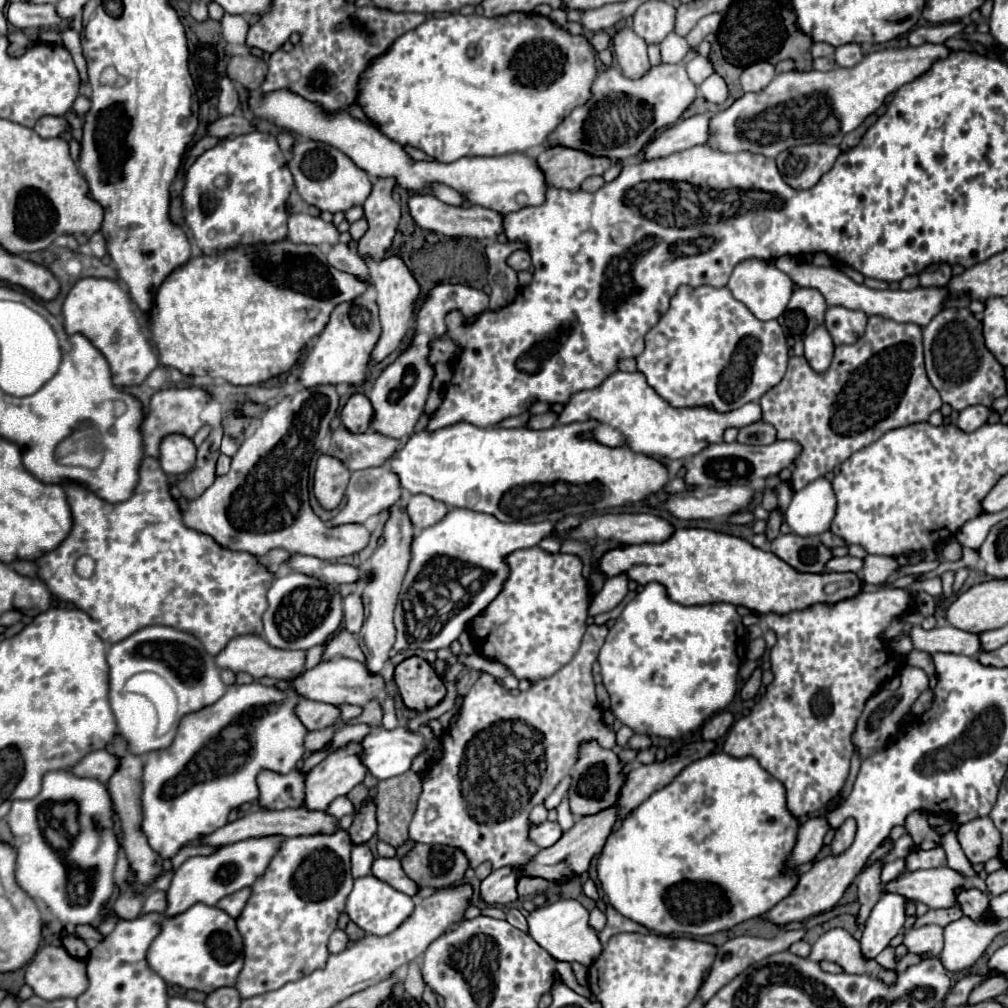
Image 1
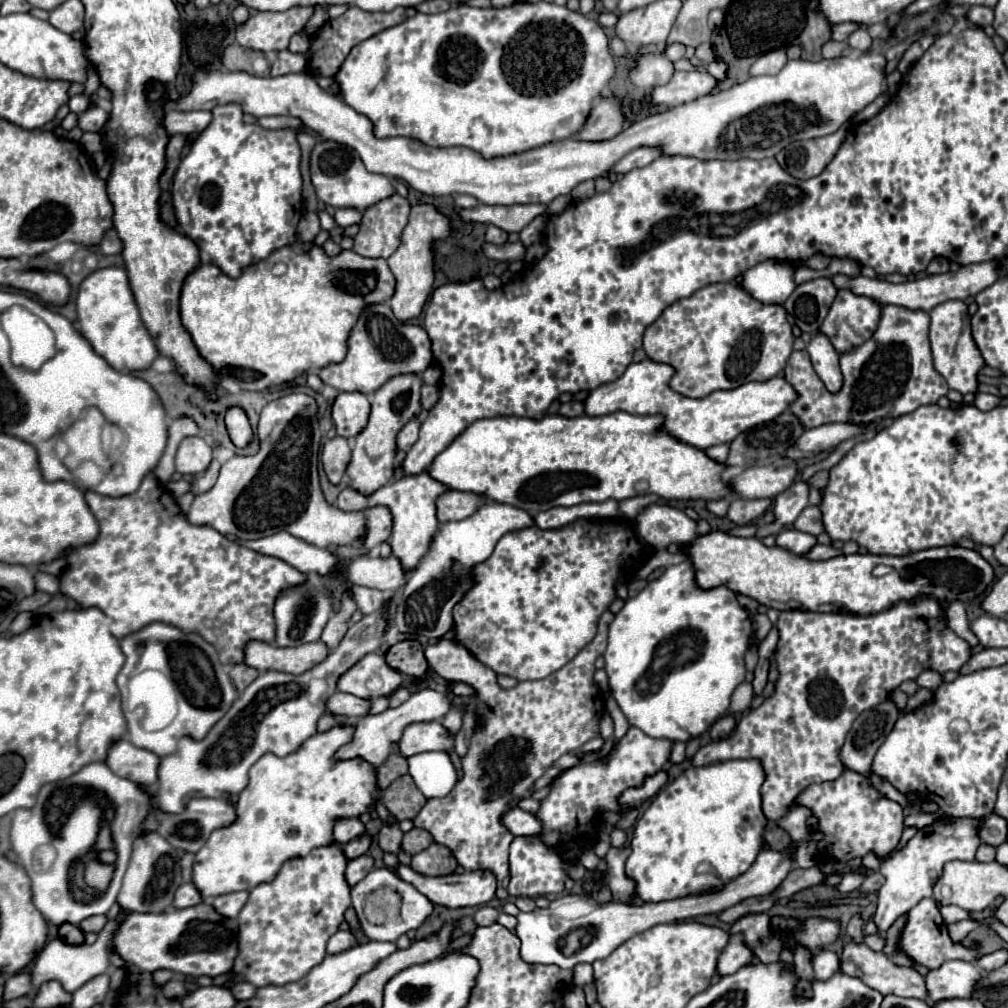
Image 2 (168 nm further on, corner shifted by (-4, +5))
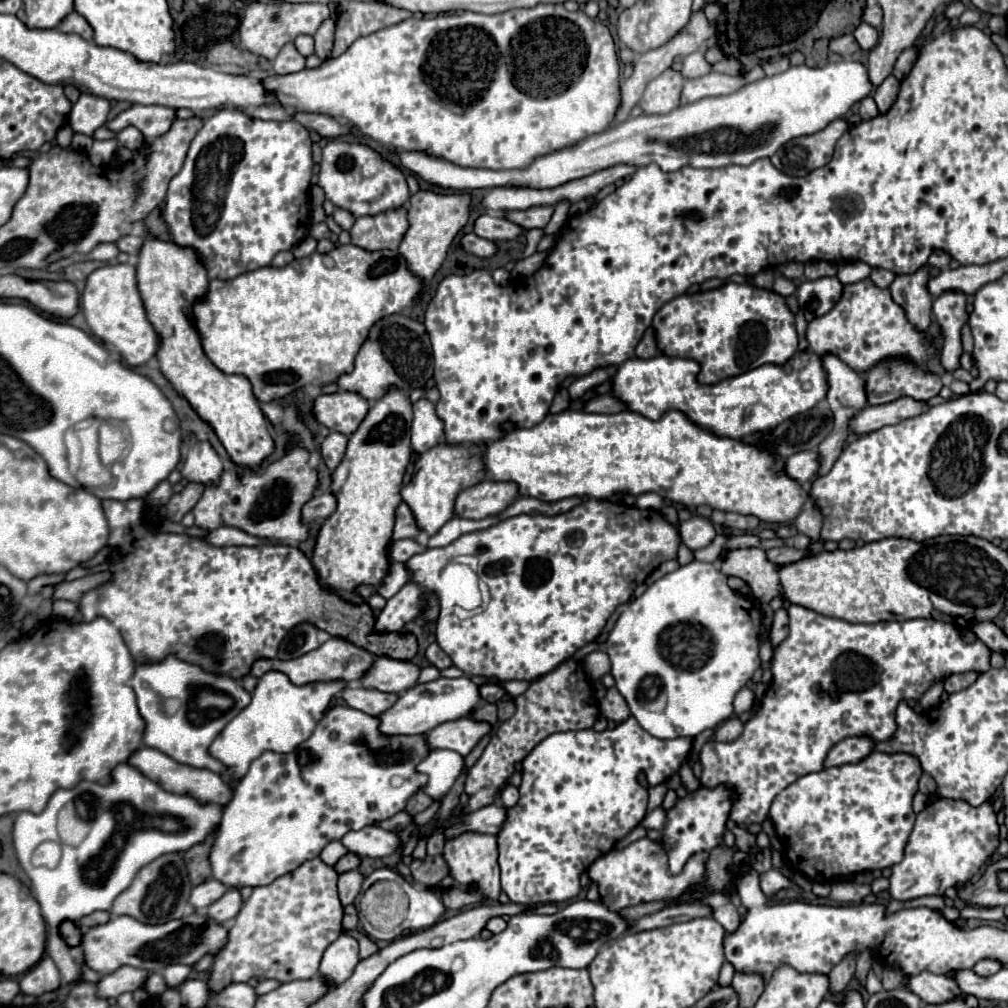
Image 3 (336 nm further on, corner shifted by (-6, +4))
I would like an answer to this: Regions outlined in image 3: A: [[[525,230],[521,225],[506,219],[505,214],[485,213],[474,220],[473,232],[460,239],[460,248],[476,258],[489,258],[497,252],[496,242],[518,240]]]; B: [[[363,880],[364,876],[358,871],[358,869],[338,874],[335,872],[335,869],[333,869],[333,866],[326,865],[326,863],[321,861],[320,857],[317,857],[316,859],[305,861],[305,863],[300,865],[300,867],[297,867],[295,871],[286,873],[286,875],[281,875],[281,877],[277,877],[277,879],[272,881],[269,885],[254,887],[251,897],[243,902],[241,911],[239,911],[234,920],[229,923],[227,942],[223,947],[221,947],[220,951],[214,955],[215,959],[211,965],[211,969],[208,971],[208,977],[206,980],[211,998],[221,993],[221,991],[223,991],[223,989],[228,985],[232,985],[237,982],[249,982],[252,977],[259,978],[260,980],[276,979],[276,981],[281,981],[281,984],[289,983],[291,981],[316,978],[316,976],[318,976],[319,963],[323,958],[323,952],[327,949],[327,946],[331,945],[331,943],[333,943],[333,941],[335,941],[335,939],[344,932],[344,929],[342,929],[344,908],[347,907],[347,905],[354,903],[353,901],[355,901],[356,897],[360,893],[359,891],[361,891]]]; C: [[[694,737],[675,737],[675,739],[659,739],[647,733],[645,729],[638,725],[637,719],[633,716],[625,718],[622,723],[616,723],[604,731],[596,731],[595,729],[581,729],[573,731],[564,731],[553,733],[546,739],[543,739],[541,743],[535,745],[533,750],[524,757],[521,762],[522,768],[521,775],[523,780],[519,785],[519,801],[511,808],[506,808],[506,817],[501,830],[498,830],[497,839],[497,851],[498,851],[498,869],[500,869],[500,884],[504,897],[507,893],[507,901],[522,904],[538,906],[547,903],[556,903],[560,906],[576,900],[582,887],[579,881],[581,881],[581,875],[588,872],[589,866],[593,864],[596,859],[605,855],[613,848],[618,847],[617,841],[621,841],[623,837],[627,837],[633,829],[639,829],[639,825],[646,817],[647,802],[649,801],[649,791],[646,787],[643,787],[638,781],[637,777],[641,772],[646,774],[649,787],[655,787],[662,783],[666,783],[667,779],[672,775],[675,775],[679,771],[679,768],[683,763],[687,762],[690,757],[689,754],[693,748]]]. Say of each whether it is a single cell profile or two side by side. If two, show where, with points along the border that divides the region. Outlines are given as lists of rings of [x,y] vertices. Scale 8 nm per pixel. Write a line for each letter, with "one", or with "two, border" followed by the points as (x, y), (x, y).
A: two, border (471, 232), (483, 237), (495, 242)
B: two, border (339, 874), (336, 882), (337, 895), (338, 901), (344, 907)
C: one

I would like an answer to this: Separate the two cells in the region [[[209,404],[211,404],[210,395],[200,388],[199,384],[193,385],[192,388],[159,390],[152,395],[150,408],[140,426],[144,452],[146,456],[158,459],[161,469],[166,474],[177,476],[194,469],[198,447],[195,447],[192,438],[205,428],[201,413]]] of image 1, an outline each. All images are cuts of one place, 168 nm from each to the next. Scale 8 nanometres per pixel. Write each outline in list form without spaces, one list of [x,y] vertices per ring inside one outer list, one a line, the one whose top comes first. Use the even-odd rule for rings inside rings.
[[[199,384],[193,385],[192,388],[159,390],[158,393],[152,395],[150,408],[145,413],[146,416],[140,426],[145,455],[155,457],[155,459],[160,458],[160,444],[167,435],[178,434],[190,438],[196,436],[202,428],[205,428],[201,413],[209,404],[211,404],[210,395],[200,388]]]
[[[167,435],[160,444],[161,469],[174,476],[187,474],[196,465],[197,448],[190,437]]]

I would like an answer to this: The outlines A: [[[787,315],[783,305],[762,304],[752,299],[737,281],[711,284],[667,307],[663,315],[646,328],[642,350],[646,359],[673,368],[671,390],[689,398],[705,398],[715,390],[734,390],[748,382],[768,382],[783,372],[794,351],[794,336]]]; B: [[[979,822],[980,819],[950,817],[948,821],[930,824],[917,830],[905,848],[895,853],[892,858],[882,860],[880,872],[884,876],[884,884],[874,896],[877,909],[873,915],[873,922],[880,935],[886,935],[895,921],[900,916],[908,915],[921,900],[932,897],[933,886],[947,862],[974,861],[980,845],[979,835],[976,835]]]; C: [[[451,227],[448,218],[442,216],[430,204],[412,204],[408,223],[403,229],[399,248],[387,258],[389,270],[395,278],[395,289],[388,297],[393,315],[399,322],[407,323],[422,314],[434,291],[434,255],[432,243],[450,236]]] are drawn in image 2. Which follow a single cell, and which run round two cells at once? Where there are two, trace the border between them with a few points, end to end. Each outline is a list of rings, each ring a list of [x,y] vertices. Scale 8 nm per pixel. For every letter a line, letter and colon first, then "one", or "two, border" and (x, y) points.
A: one
B: one
C: one

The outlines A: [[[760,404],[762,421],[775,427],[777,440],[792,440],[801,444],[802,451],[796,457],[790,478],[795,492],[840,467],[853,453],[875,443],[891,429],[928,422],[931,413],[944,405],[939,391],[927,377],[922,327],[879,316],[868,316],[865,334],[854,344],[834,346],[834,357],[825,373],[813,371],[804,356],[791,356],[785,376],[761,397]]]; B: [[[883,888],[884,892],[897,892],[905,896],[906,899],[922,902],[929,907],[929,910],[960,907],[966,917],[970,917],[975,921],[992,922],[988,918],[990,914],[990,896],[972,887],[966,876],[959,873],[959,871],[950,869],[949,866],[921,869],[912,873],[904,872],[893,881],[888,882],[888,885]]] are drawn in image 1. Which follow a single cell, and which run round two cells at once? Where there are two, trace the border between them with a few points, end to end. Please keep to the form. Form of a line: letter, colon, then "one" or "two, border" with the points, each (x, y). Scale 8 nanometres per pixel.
A: one
B: two, border (972, 887), (960, 889), (956, 893), (960, 906)

